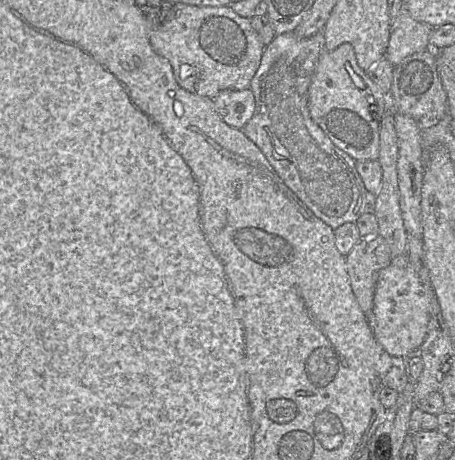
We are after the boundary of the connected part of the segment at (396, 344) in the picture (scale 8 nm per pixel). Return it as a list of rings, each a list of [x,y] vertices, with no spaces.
[[[406,256],[392,258],[391,263],[379,273],[373,299],[373,307],[368,315],[368,322],[377,342],[395,360],[406,359],[419,351],[423,344],[430,321],[430,301],[427,289],[416,274]]]

